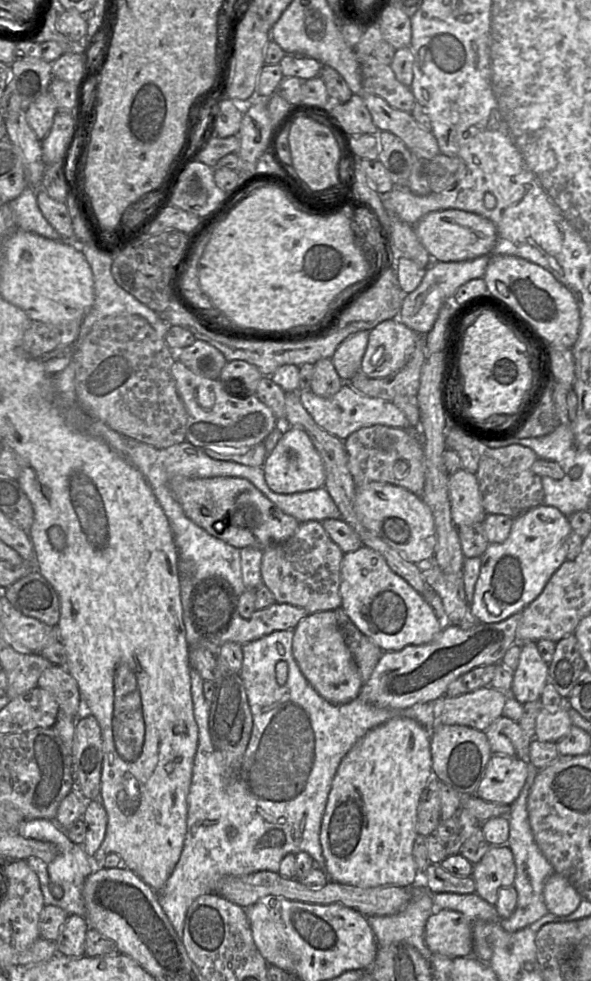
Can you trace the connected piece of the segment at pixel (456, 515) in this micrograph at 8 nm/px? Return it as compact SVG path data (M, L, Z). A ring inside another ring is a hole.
M460 469L448 478L451 517L456 527L483 523L487 513L483 507L475 474Z

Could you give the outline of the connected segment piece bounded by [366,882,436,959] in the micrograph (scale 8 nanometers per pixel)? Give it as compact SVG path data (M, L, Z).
M423 882L411 887L411 900L395 915L366 917L379 947L387 947L394 942L406 942L421 950L432 959L432 952L425 943L425 926L436 908L432 893Z

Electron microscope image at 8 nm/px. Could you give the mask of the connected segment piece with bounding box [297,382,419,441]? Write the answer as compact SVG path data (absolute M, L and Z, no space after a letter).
M345 382L341 389L330 398L322 398L311 391L297 392L299 393L302 406L315 423L323 430L343 441L355 431L373 425L384 425L402 429L419 429L411 428L406 415L393 402L362 395L354 390L349 385L349 382Z

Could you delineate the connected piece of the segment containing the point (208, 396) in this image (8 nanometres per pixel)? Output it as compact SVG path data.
M180 361L172 365L172 376L187 413L186 441L195 447L253 447L264 442L277 426L277 418L271 409L255 395L245 398L230 396L219 379L196 375Z

